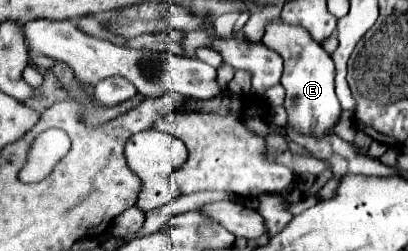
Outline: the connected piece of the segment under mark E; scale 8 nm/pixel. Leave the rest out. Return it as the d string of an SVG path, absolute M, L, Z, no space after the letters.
M283 19L269 21L265 25L265 35L261 41L269 49L277 51L285 61L281 85L287 91L285 97L287 123L297 127L301 133L311 133L311 135L323 135L325 131L333 129L339 119L341 105L337 101L335 85L333 85L335 65L329 53L321 47L321 43L317 43L305 27L289 25Z

